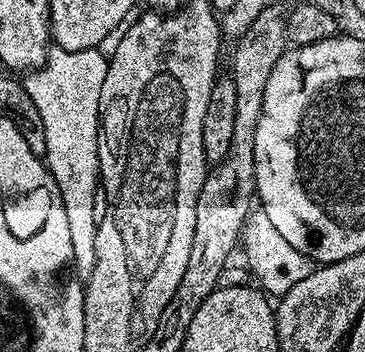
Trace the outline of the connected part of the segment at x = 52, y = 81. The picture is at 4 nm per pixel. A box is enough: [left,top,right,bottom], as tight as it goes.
[22,45,109,281]

